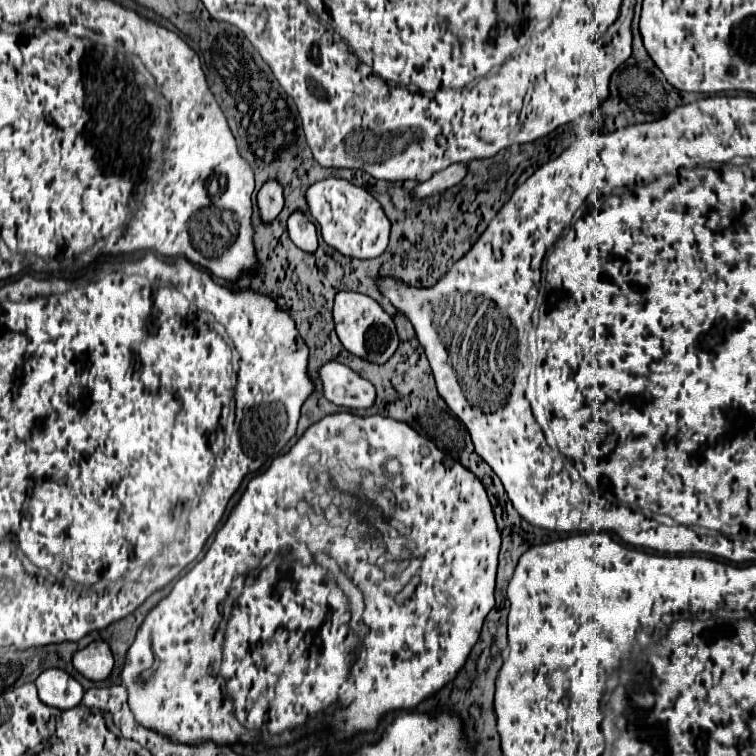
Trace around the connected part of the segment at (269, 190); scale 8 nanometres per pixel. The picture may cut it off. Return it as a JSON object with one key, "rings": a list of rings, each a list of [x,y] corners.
{"rings":[[[267,180],[257,192],[257,204],[265,222],[273,220],[283,210],[283,186],[277,180]]]}

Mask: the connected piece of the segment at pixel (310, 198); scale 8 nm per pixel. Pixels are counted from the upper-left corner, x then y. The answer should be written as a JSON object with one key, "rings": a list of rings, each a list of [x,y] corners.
{"rings":[[[327,178],[313,184],[309,192],[306,192],[306,198],[311,208],[311,216],[321,226],[323,238],[329,240],[331,246],[337,248],[341,254],[353,258],[377,258],[385,252],[389,244],[391,222],[385,216],[381,204],[367,190],[347,180]]]}

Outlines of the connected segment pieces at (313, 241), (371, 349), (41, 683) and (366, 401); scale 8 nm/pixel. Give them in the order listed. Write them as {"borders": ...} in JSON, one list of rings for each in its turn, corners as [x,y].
{"borders":[[[[301,210],[289,216],[289,238],[305,252],[317,250],[317,228]]],[[[337,292],[335,296],[335,306],[333,306],[333,320],[335,320],[335,330],[341,340],[341,344],[351,352],[357,354],[369,362],[383,364],[387,362],[393,352],[397,350],[399,338],[395,332],[395,324],[391,316],[369,296],[357,294],[357,292]]],[[[59,668],[43,670],[35,680],[35,684],[41,702],[59,710],[69,710],[77,706],[85,692],[83,686],[73,676],[69,676],[65,670]]],[[[327,360],[319,368],[319,380],[323,384],[325,398],[337,406],[361,410],[375,402],[373,384],[337,360]]]]}

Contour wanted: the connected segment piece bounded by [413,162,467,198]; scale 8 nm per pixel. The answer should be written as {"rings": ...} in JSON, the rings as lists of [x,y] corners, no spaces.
{"rings":[[[459,162],[459,164],[451,164],[449,168],[437,172],[437,176],[433,176],[433,180],[421,182],[421,184],[413,190],[413,194],[415,194],[417,198],[427,198],[427,196],[431,196],[431,194],[435,194],[435,192],[447,190],[447,188],[459,184],[459,182],[465,178],[465,174],[467,174],[467,164],[465,164],[465,162],[463,162],[463,164],[461,164],[461,162]]]}

